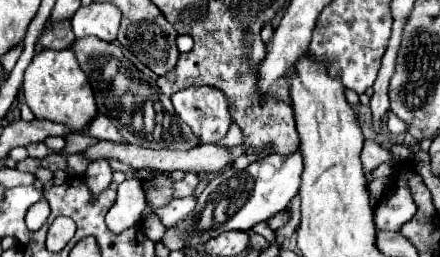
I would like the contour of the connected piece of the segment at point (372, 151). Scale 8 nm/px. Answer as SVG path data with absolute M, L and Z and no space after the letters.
M366 140L364 142L364 150L362 150L362 164L364 164L364 174L370 176L374 168L378 168L382 162L390 160L392 154L388 150L382 150L382 146L374 140Z

